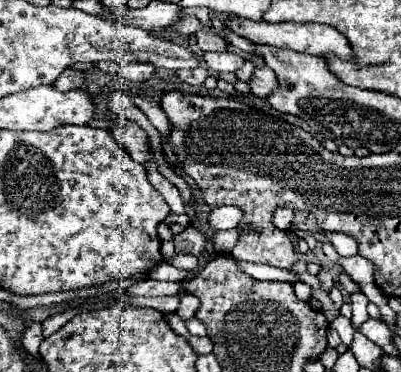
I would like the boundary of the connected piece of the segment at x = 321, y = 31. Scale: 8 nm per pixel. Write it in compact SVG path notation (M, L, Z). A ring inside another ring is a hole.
M232 16L226 22L226 28L230 28L234 34L246 38L252 44L266 44L266 46L276 46L276 48L290 48L296 52L306 52L312 56L324 56L324 54L336 54L344 60L350 60L350 46L346 46L346 38L338 34L338 30L326 26L326 24L294 24L294 22L278 22L278 24L268 24L268 22L254 22L242 16Z

